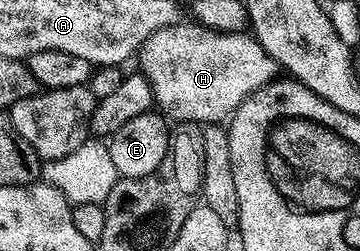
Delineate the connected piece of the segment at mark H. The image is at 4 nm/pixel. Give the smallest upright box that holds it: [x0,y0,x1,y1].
[140,21,280,125]

